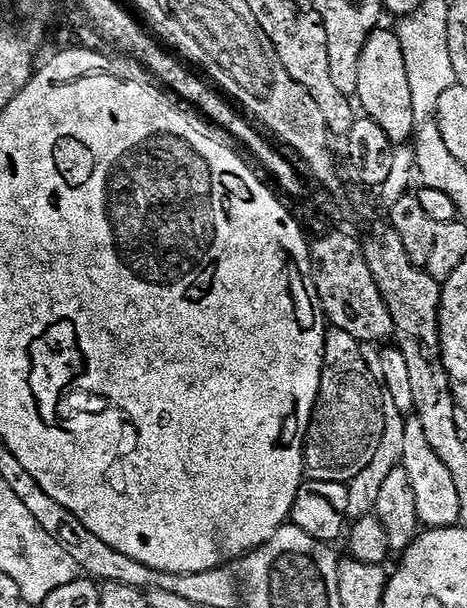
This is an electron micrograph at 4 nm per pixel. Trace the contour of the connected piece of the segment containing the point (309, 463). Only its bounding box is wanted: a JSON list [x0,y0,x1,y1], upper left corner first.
[306,333,396,485]

